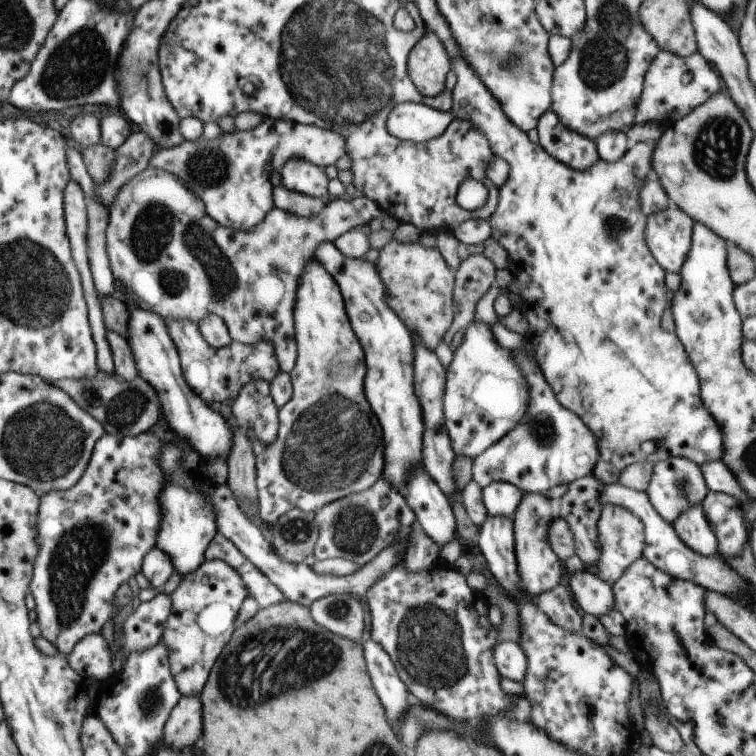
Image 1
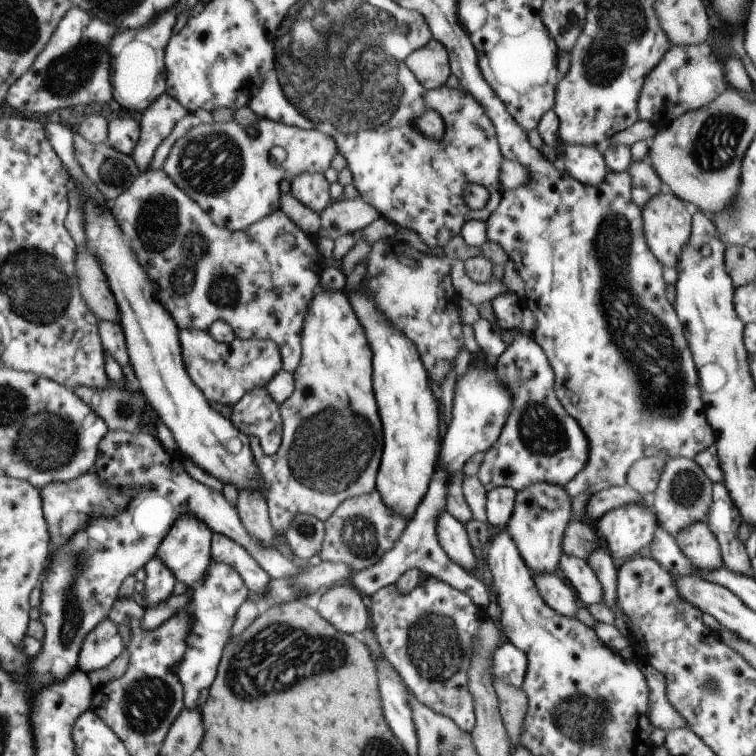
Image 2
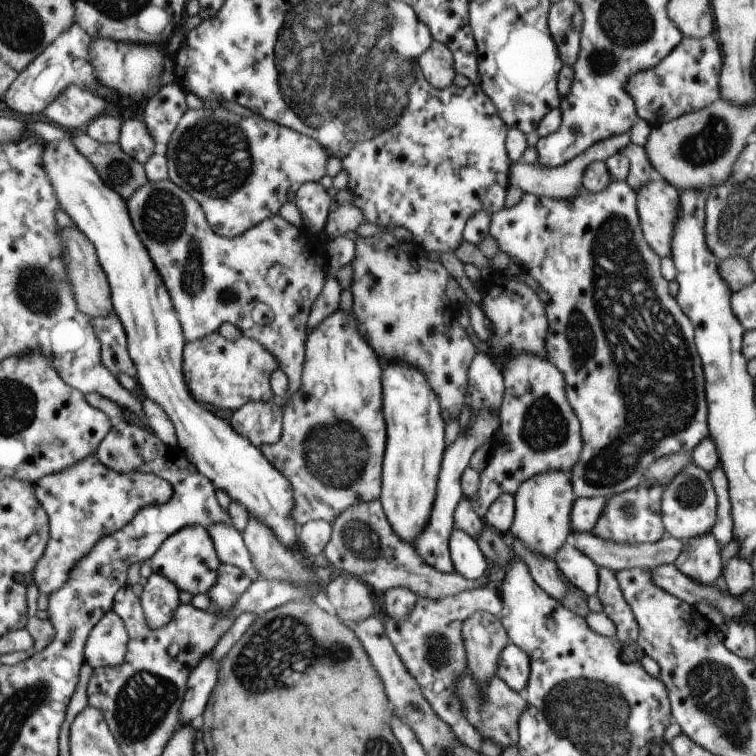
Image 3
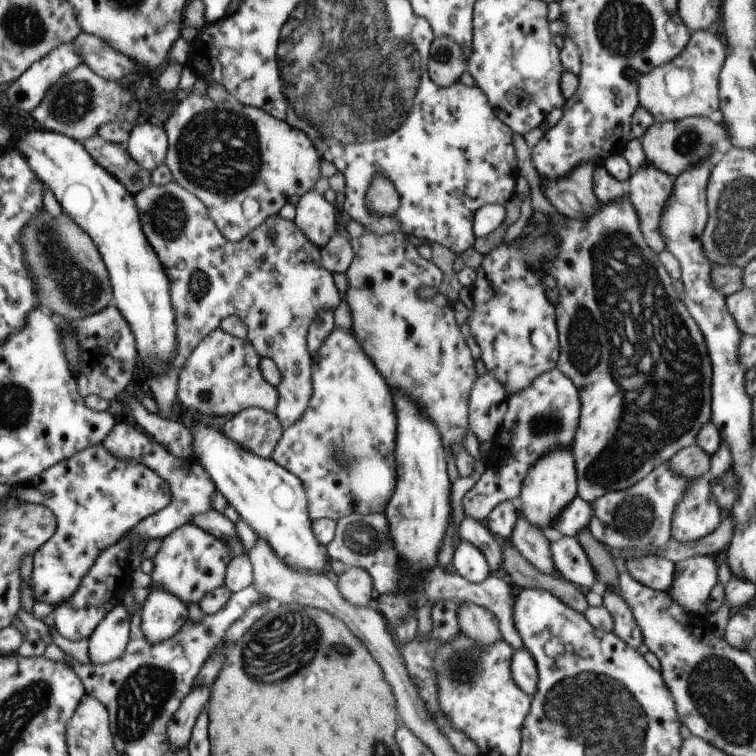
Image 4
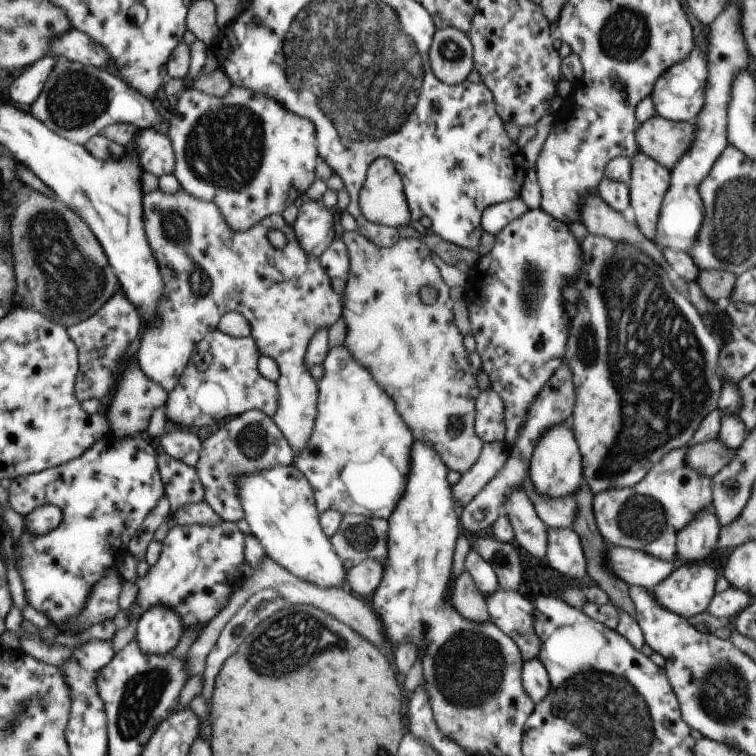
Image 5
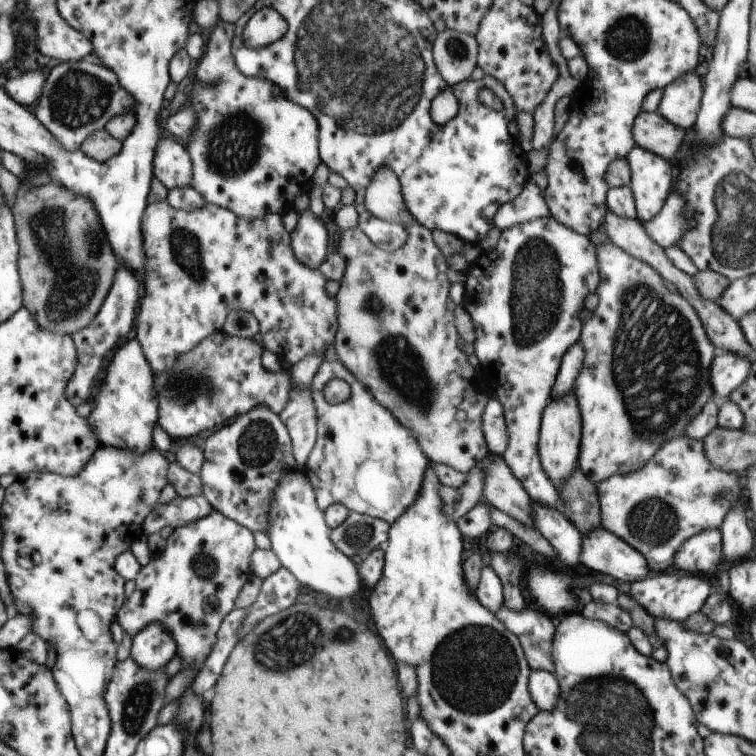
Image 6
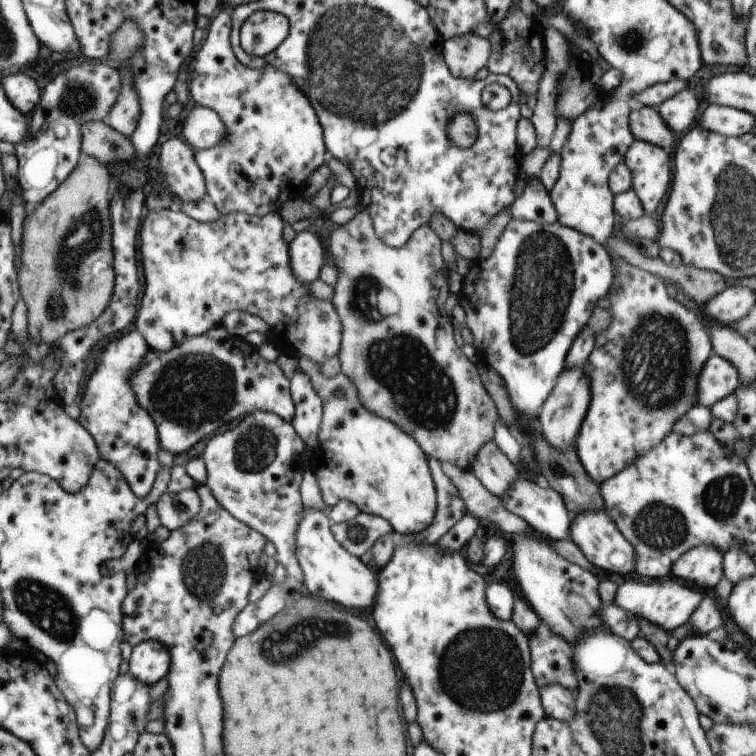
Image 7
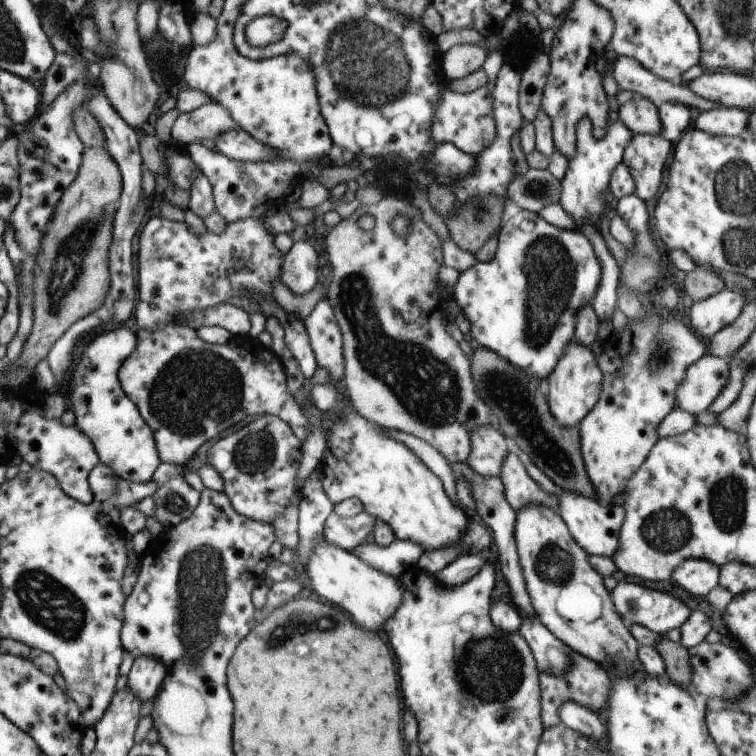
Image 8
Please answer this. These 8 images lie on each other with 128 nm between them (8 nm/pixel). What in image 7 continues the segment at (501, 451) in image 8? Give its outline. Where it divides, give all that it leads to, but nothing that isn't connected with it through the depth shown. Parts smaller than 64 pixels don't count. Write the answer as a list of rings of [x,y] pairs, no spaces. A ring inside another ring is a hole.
[[[493,439],[476,452],[469,470],[494,498],[502,497],[518,474]]]

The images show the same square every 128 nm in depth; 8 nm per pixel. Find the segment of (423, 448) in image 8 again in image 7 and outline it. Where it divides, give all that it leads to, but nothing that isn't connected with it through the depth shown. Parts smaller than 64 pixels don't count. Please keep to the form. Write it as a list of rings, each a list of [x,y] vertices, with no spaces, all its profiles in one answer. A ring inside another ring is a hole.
[[[427,458],[431,468],[431,478],[436,492],[436,514],[433,522],[425,528],[410,537],[413,543],[417,545],[435,545],[438,538],[459,520],[466,512],[463,501],[458,496],[458,490],[453,483],[441,472],[439,461],[433,458]]]

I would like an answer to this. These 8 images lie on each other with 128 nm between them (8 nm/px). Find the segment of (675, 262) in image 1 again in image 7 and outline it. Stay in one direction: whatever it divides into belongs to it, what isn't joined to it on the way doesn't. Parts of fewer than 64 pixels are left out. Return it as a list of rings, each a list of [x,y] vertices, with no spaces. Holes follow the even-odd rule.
[[[633,139],[623,155],[632,176],[632,189],[639,199],[644,215],[659,206],[669,182],[669,158],[660,146]]]

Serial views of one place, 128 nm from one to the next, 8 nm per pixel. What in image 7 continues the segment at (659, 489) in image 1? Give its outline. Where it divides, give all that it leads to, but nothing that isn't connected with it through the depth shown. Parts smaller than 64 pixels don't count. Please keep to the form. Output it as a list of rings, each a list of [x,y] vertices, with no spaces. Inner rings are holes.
[[[705,545],[685,551],[671,569],[671,577],[703,592],[713,588],[722,576],[722,554]]]

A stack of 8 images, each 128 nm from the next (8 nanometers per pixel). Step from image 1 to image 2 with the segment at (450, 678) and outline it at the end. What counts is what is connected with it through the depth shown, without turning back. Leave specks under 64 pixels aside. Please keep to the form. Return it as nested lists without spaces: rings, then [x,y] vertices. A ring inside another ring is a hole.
[[[433,577],[424,578],[424,580],[419,582],[411,592],[404,595],[401,595],[393,584],[388,587],[380,588],[370,597],[371,624],[373,624],[372,630],[376,636],[377,642],[380,644],[382,656],[395,670],[396,674],[402,681],[402,684],[414,694],[414,697],[419,703],[424,704],[427,708],[430,708],[437,714],[450,718],[457,725],[457,728],[470,734],[474,725],[474,712],[473,699],[467,688],[467,667],[470,661],[470,644],[476,633],[478,622],[482,618],[483,611],[469,598],[468,594],[459,592],[457,589],[451,588],[448,584]]]

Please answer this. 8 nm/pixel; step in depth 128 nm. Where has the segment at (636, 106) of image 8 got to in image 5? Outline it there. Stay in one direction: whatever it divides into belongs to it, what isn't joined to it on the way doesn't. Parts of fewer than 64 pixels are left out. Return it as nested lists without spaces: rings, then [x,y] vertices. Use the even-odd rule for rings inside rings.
[[[654,115],[636,126],[634,140],[638,151],[670,171],[689,150],[693,132],[693,123],[669,121]]]

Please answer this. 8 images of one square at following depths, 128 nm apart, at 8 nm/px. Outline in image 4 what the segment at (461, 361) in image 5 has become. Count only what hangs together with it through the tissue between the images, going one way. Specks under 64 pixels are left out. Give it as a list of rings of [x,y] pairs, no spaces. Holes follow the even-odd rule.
[[[367,231],[357,238],[350,237],[348,241],[354,254],[352,263],[349,264],[348,269],[344,272],[347,279],[347,289],[343,294],[343,300],[347,303],[350,312],[351,326],[349,332],[354,336],[354,339],[365,353],[365,356],[367,356],[373,363],[377,372],[383,377],[385,384],[391,390],[391,394],[400,393],[401,395],[413,399],[412,402],[418,406],[424,417],[434,424],[434,427],[437,429],[438,435],[440,436],[440,441],[445,454],[448,453],[453,457],[458,476],[461,478],[469,476],[469,474],[473,472],[474,460],[463,447],[463,436],[465,436],[465,432],[468,430],[469,391],[476,379],[475,367],[473,366],[474,361],[471,357],[471,353],[469,353],[469,348],[461,337],[461,332],[453,319],[452,313],[449,311],[451,305],[448,300],[446,298],[433,298],[433,300],[425,300],[425,302],[423,302],[423,300],[417,298],[417,288],[419,288],[421,284],[425,284],[425,286],[437,286],[437,284],[441,284],[442,272],[440,271],[440,268],[437,268],[437,265],[433,264],[431,261],[421,258],[417,253],[417,247],[409,242],[405,234],[375,236],[373,233]]]

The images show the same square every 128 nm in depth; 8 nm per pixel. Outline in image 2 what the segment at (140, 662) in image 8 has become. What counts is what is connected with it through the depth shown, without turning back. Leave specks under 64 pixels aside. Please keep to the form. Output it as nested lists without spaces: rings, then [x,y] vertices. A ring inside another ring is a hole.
[[[155,556],[148,560],[144,566],[145,579],[142,598],[143,606],[156,610],[159,603],[165,602],[171,596],[175,579],[167,567]]]

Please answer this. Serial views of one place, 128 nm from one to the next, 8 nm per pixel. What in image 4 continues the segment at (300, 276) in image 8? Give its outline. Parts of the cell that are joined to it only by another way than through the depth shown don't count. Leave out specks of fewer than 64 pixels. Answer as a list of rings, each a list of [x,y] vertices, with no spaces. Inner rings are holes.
[[[311,190],[298,198],[292,221],[305,238],[320,249],[336,234],[335,216],[332,204]]]

